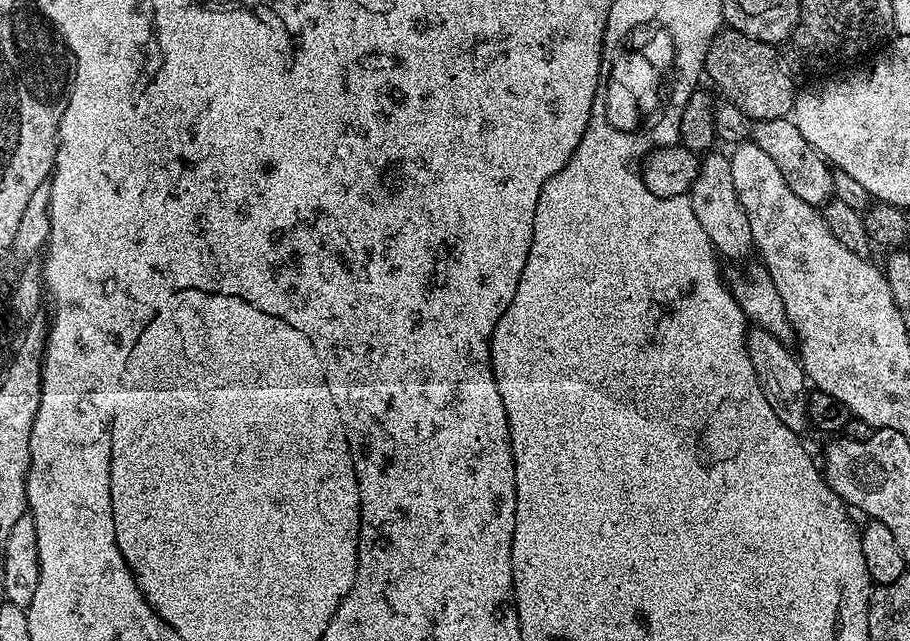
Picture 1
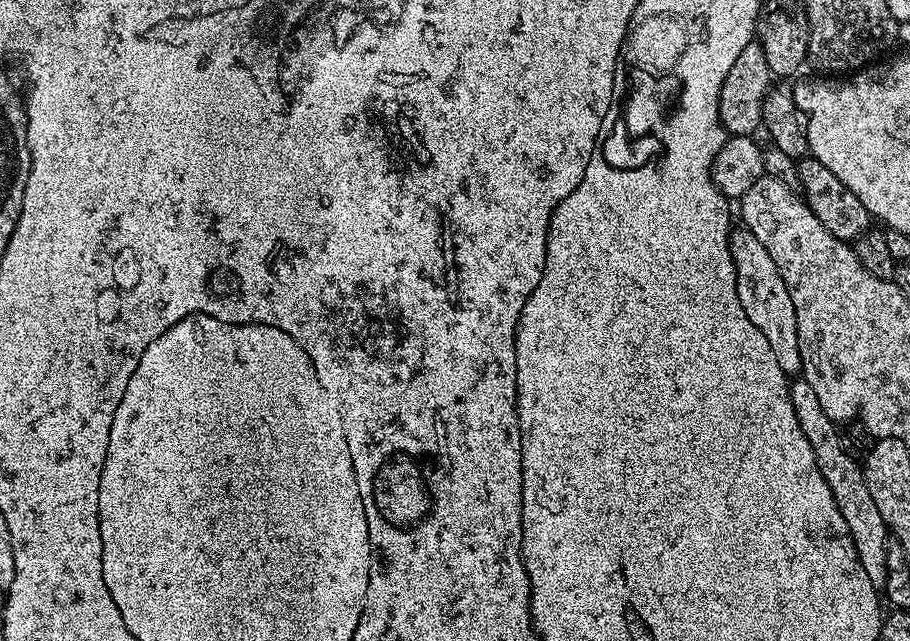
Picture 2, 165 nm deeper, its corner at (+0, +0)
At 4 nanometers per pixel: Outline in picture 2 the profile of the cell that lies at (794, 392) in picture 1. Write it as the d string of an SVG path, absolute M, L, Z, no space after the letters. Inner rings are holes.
M802 378L791 381L788 397L794 406L794 414L798 416L798 426L802 434L806 434L806 442L810 442L810 450L814 450L814 458L818 462L818 470L822 470L822 478L826 478L826 486L830 486L830 494L834 494L834 502L838 502L838 510L846 522L846 530L850 530L850 538L854 542L854 550L858 550L858 562L862 562L862 570L870 577L870 582L878 590L886 586L886 546L890 533L882 514L878 514L878 506L866 490L866 478L861 461L847 455L841 447L841 429L837 421L832 420L826 410L818 402L810 382Z

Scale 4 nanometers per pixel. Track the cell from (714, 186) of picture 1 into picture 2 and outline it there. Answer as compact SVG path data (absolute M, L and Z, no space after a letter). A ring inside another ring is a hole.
M745 227L733 229L729 235L731 260L735 266L735 286L738 290L738 300L746 318L761 330L770 345L770 350L777 359L778 366L787 376L799 375L801 366L801 351L798 347L797 315L794 311L794 302L790 299L785 280L778 272L770 252L754 233Z

